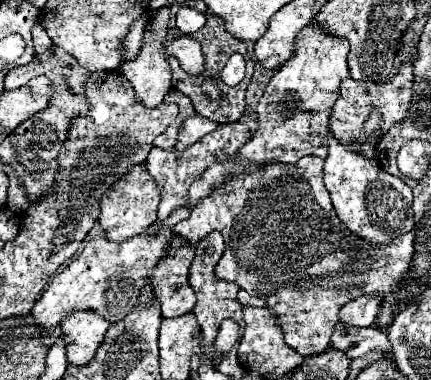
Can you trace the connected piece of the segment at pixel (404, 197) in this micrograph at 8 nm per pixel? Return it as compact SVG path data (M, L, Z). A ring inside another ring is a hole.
M329 137L329 151L325 157L323 179L327 191L331 193L337 217L353 235L381 245L381 243L391 243L399 235L413 229L411 187L407 187L401 179L385 173L377 161L365 159L349 151L335 137Z

